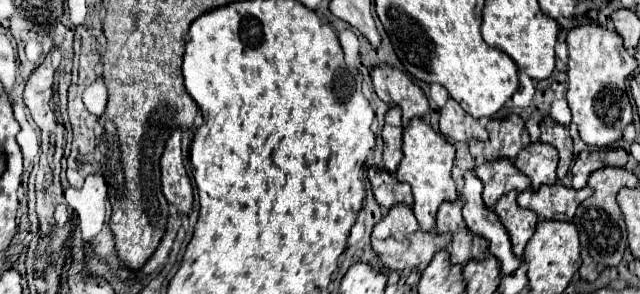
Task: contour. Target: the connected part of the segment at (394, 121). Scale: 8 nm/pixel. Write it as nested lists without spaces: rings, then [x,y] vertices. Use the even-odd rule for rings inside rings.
[[[392,107],[386,113],[386,125],[382,129],[382,139],[384,139],[384,167],[394,173],[400,159],[404,157],[402,153],[402,123],[400,123],[400,109]]]

